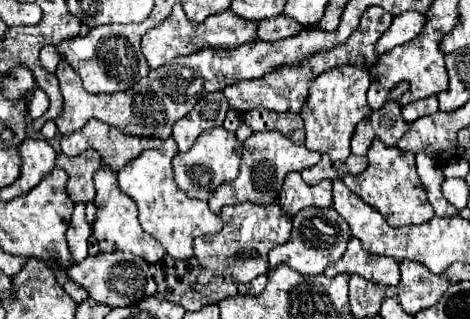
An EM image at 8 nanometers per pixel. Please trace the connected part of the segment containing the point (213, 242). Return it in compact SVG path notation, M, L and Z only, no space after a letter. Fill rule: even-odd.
M253 202L227 206L221 210L221 220L223 220L221 232L217 232L215 236L203 236L195 240L195 258L203 268L203 272L197 278L201 284L209 284L213 276L225 274L231 274L237 284L241 282L245 284L261 274L267 274L269 250L277 244L285 244L291 236L291 218L283 214L277 202L271 202L267 206Z

